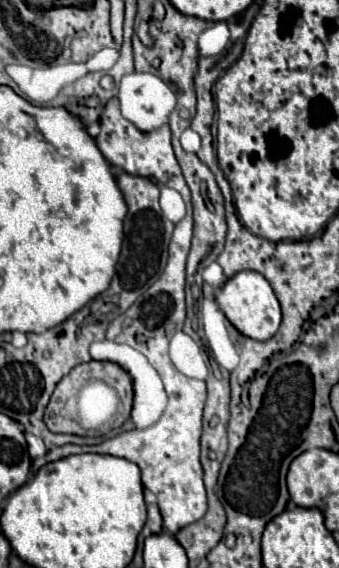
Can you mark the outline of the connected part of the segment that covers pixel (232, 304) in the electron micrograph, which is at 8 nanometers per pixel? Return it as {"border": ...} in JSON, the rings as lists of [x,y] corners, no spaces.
{"border":[[[240,271],[230,277],[218,295],[218,305],[228,321],[246,337],[256,341],[268,341],[280,327],[280,303],[270,283],[256,271]]]}

